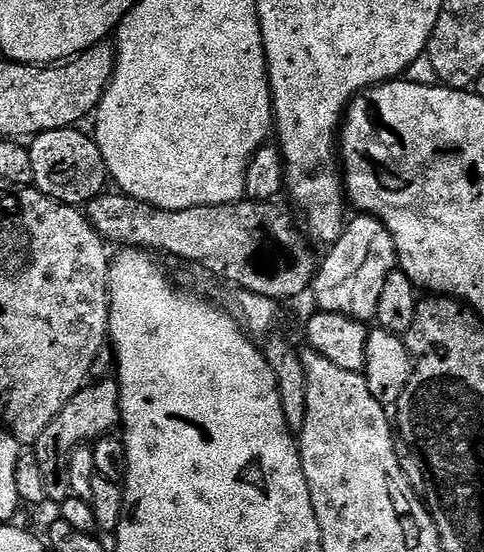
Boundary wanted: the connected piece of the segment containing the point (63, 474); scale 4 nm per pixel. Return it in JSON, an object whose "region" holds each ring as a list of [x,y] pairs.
{"region":[[[116,379],[101,380],[90,383],[82,388],[67,406],[39,434],[35,445],[35,455],[39,462],[39,470],[43,474],[43,487],[46,488],[46,501],[60,506],[63,501],[68,500],[71,495],[69,487],[69,467],[73,461],[73,454],[86,442],[98,439],[99,434],[109,434],[120,425],[121,422],[121,386]]]}

